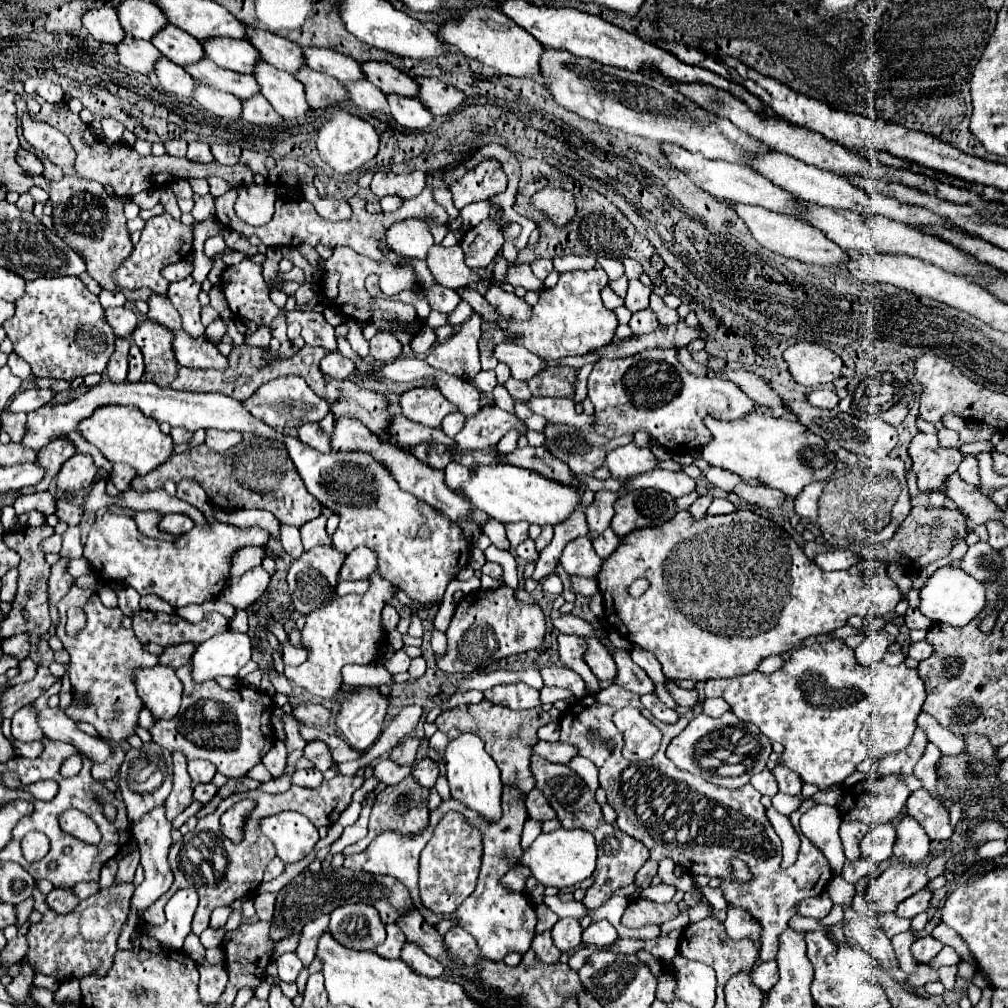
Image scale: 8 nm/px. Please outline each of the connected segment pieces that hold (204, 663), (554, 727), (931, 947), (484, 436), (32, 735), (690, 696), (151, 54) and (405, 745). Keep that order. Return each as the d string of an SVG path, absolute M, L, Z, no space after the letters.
M234 630L216 634L202 642L192 658L194 680L212 680L216 676L236 676L252 658L252 638Z
M548 722L546 726L542 726L538 730L538 738L540 740L548 740L548 742L556 742L558 740L558 724L556 722Z
M924 936L924 938L918 938L912 946L912 954L918 962L928 962L932 960L940 950L944 948L944 944L932 936Z
M480 406L473 417L466 418L464 428L454 436L456 444L462 450L476 450L496 444L510 428L518 428L520 434L526 434L526 426L516 414L500 410L496 406Z
M24 706L22 710L18 710L12 718L12 738L20 740L20 742L34 742L40 740L44 734L42 730L38 730L36 722L34 722L34 710L30 710L30 706Z
M668 682L670 694L678 706L694 706L698 702L698 692L696 690L682 690L674 682Z
M124 36L122 42L116 44L116 54L122 66L132 66L140 74L150 74L150 66L154 66L154 58L160 58L158 50L148 40L136 40L130 36Z
M408 736L408 738L404 738L396 748L392 748L390 758L392 758L396 764L408 764L408 766L412 766L414 760L416 760L416 750L418 750L418 746L420 746L420 740Z

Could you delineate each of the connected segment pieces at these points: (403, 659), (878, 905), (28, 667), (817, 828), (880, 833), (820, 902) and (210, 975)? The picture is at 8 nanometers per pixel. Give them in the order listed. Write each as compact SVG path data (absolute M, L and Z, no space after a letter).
M402 650L396 651L393 657L385 664L385 668L392 674L394 682L407 683L410 676L408 668L410 666L410 657Z
M928 864L890 866L870 882L864 898L878 914L894 912L902 900L924 890L926 884Z
M26 658L26 660L20 662L20 674L14 676L12 680L8 680L6 688L12 688L12 686L16 686L20 682L28 682L30 678L34 678L34 674L36 674L36 664L30 658Z
M818 804L810 808L802 818L800 818L800 828L806 838L810 838L828 858L832 872L840 874L842 864L844 864L844 854L842 854L842 844L838 838L838 828L840 828L840 812L832 806Z
M874 824L870 832L862 838L860 848L862 856L870 858L874 864L880 864L892 856L892 846L896 840L894 824Z
M828 892L820 894L820 896L814 896L814 898L800 900L800 902L796 904L796 912L798 912L800 916L808 916L808 918L816 918L816 920L828 916L830 910L832 910L832 900L830 900Z
M200 958L198 972L200 972L200 998L206 1004L216 1002L228 982L226 967L223 964L208 964L204 958Z

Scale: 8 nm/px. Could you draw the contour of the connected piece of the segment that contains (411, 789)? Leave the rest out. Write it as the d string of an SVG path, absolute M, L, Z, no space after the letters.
M404 778L400 784L396 786L386 786L378 796L376 802L372 806L372 814L370 814L370 824L368 824L368 834L358 840L352 846L344 848L344 856L356 854L366 850L366 846L382 832L382 830L398 830L404 834L416 834L418 830L422 830L422 826L426 826L428 822L428 806L426 806L426 798L428 798L428 790L418 786L418 782L414 782L414 778Z

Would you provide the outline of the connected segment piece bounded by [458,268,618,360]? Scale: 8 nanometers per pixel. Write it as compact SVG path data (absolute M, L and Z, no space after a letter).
M592 268L586 272L564 272L560 274L560 280L554 288L544 288L540 292L538 302L532 306L530 318L522 322L514 322L512 318L500 318L500 314L486 302L486 298L472 288L460 288L458 294L474 308L474 312L482 316L482 322L490 322L506 330L514 338L514 344L528 348L540 358L558 360L564 356L582 356L614 342L618 320L614 312L604 306L601 298L601 290L609 281L602 268Z

